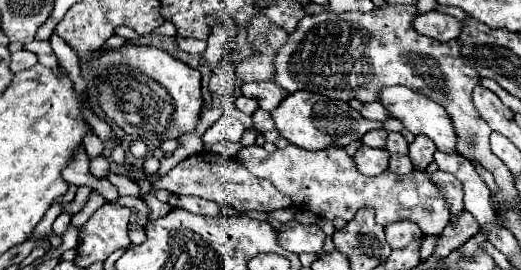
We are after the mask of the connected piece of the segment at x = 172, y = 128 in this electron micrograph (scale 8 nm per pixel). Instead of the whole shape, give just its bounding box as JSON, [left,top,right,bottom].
[93,45,203,143]

